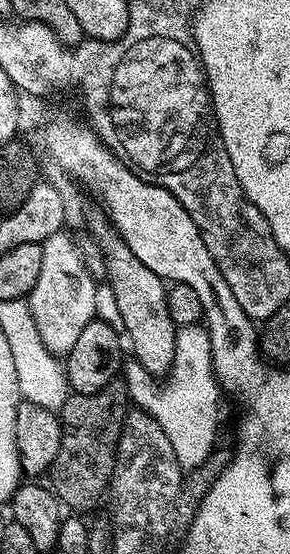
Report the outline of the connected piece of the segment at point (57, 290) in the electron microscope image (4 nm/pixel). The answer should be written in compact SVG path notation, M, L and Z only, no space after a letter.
M64 230L44 240L41 250L41 275L37 277L37 286L25 297L29 310L33 314L33 322L37 322L37 332L41 334L41 342L54 356L66 358L69 350L77 343L81 330L96 319L94 308L94 292L96 278L91 277L75 240Z

